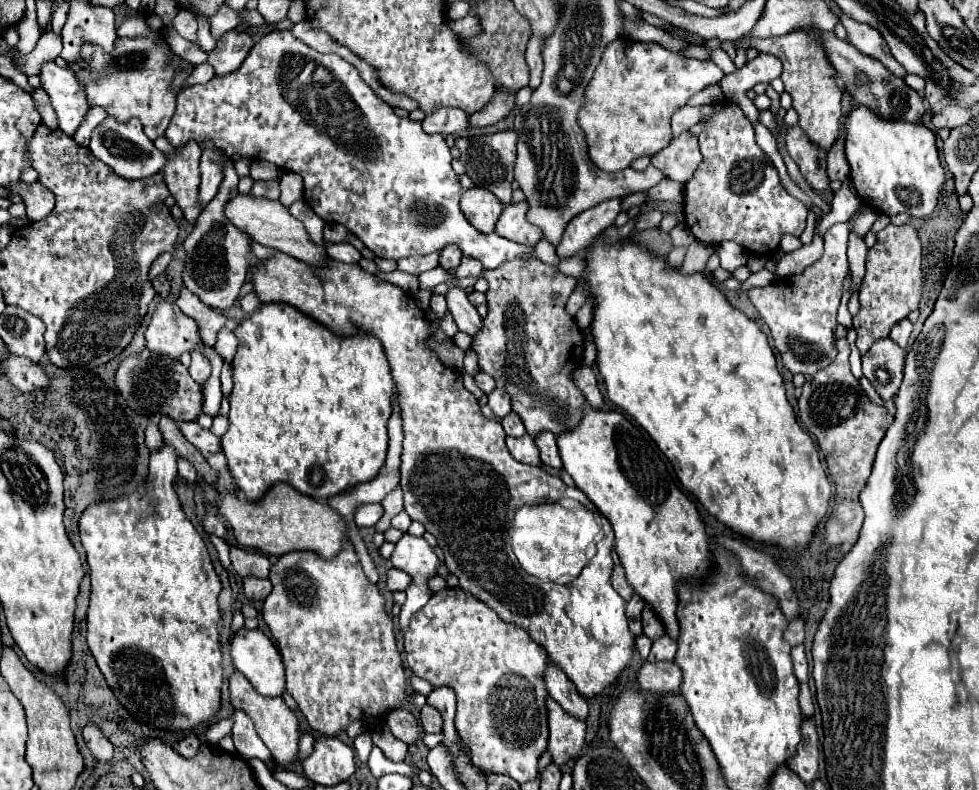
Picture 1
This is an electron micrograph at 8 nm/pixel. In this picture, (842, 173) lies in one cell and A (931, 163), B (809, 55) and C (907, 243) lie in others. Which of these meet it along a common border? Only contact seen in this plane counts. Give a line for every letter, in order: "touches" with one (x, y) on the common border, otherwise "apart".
A: touches (844, 153)
B: touches (835, 141)
C: apart

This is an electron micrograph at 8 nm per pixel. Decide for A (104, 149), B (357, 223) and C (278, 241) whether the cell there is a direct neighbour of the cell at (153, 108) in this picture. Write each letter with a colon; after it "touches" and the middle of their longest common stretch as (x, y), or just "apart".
A: touches (129, 120)
B: touches (172, 115)
C: apart

